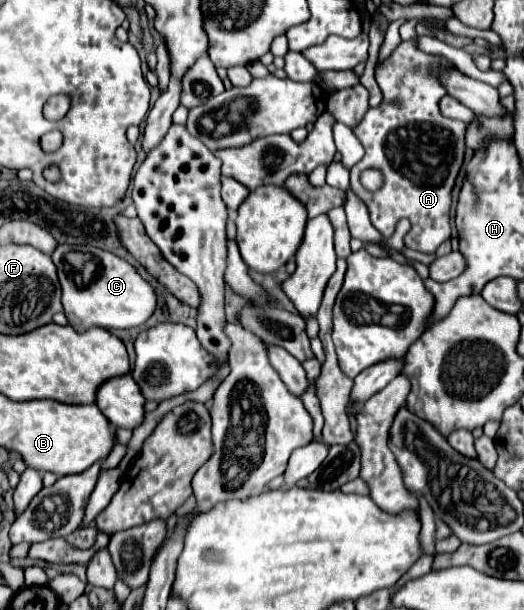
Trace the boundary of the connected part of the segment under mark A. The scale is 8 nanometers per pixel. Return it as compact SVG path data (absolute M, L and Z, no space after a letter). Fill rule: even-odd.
M401 43L393 55L375 69L375 81L383 93L383 103L375 109L367 109L361 123L353 127L355 137L361 141L365 155L351 169L351 189L359 195L359 199L367 205L373 227L387 239L393 235L399 219L407 217L411 221L411 231L405 235L405 247L435 253L437 247L451 237L449 209L451 209L451 191L461 169L465 157L465 123L447 123L441 113L435 113L439 99L445 95L445 89L433 79L433 71L441 63L447 63L443 57L433 57L417 49L417 43ZM365 169L379 169L383 173L383 187L377 191L367 191L359 177Z

